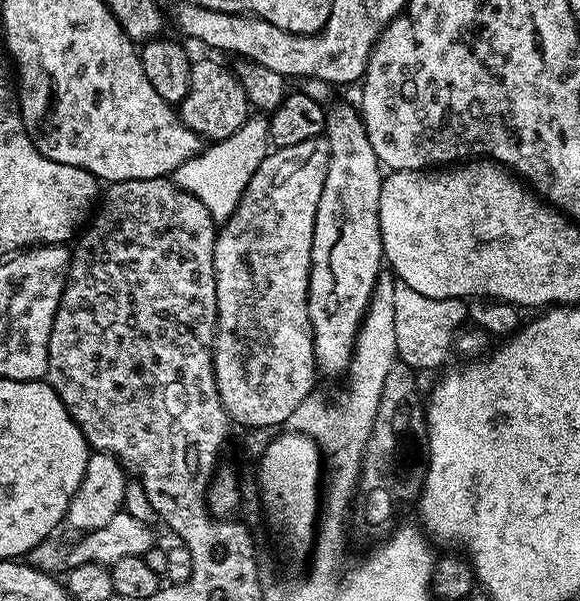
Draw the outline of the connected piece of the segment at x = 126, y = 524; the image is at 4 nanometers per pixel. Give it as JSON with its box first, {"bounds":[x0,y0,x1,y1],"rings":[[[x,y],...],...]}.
{"bounds":[27,510,155,573],"rings":[[[125,510],[117,512],[106,524],[99,529],[88,530],[69,551],[57,543],[53,537],[48,537],[36,545],[27,555],[28,562],[44,572],[57,573],[66,567],[73,568],[85,562],[95,562],[97,565],[111,567],[119,559],[144,556],[149,548],[155,545],[152,526],[131,517]]]}

